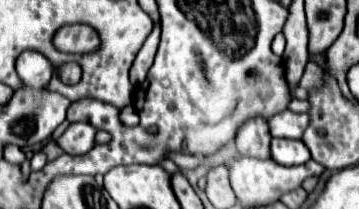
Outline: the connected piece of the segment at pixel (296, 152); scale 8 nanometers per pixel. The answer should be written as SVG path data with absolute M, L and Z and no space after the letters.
M272 138L270 156L282 166L298 166L310 160L310 152L302 140L286 140L286 138Z

